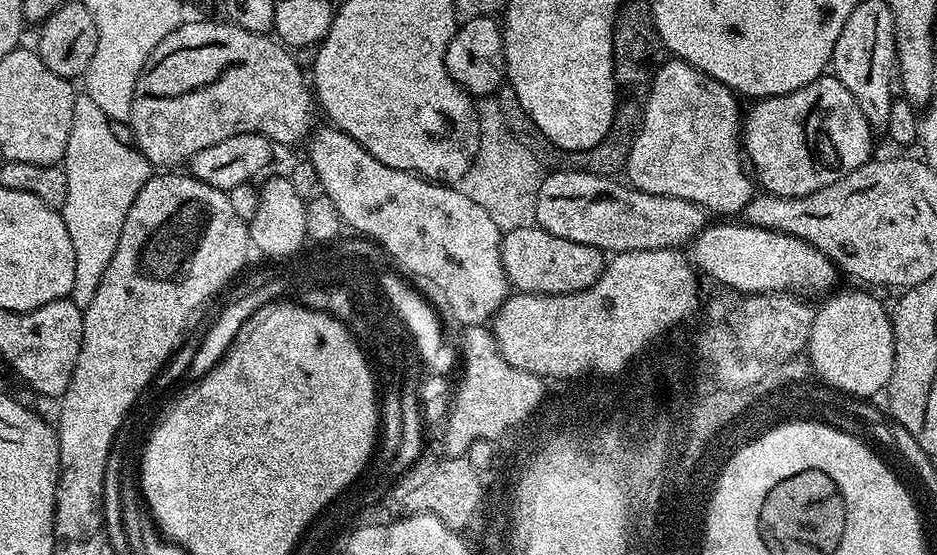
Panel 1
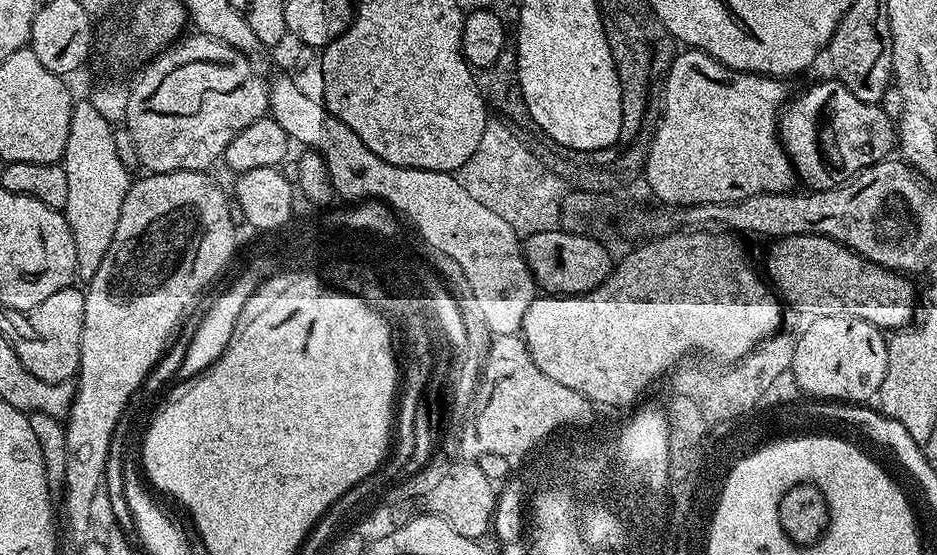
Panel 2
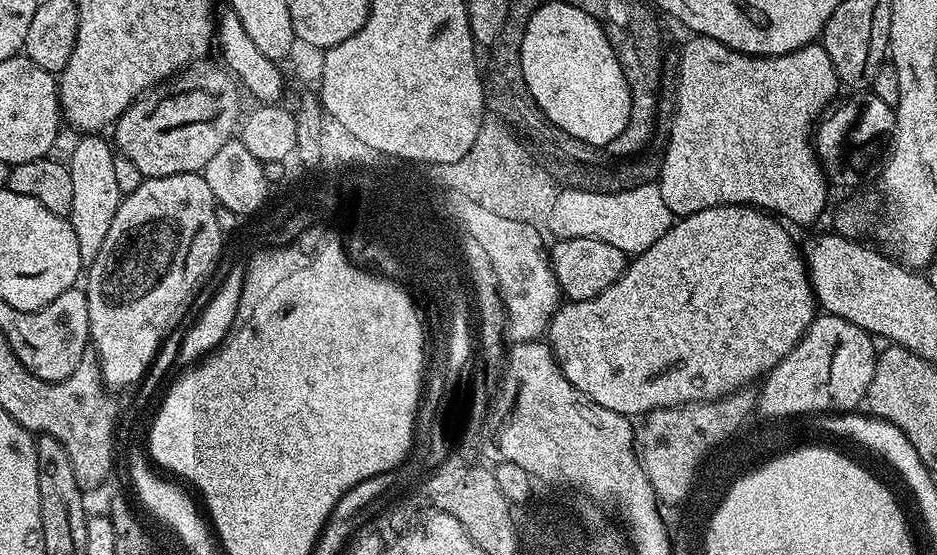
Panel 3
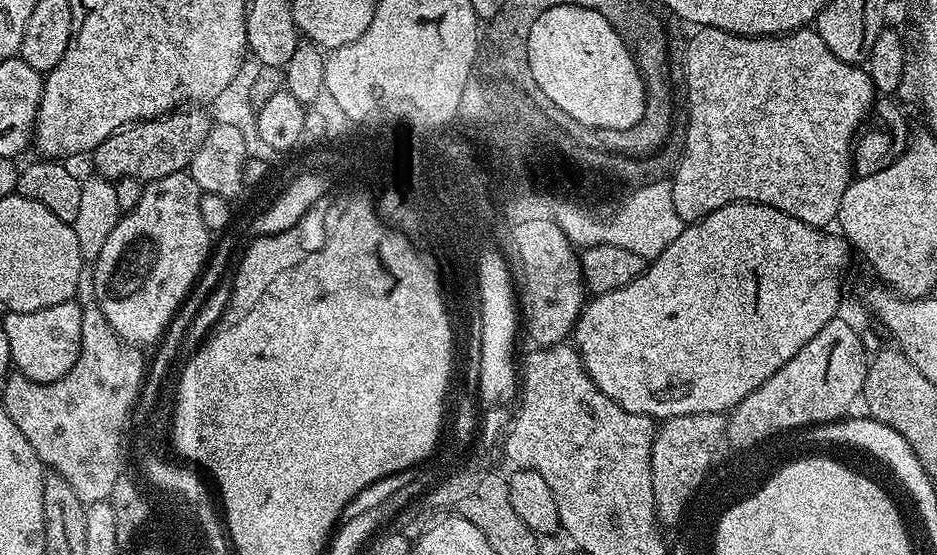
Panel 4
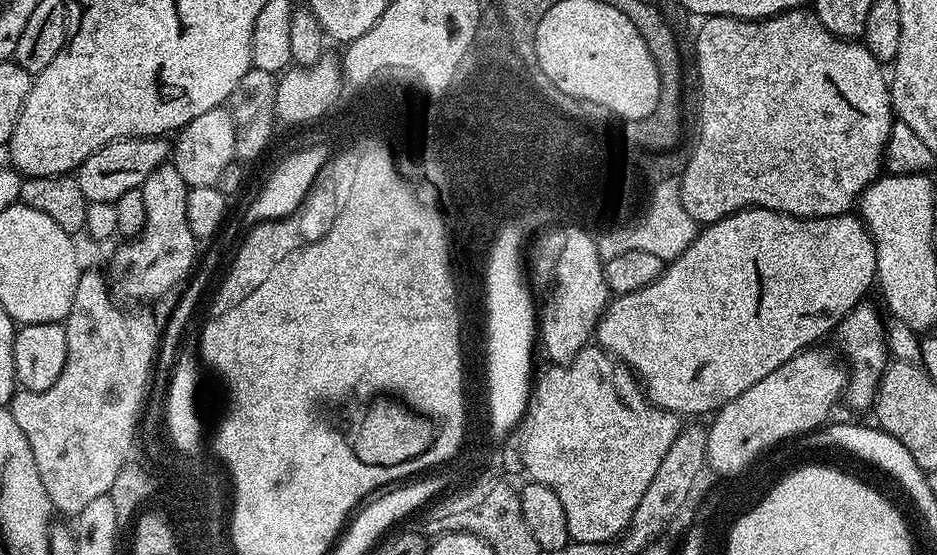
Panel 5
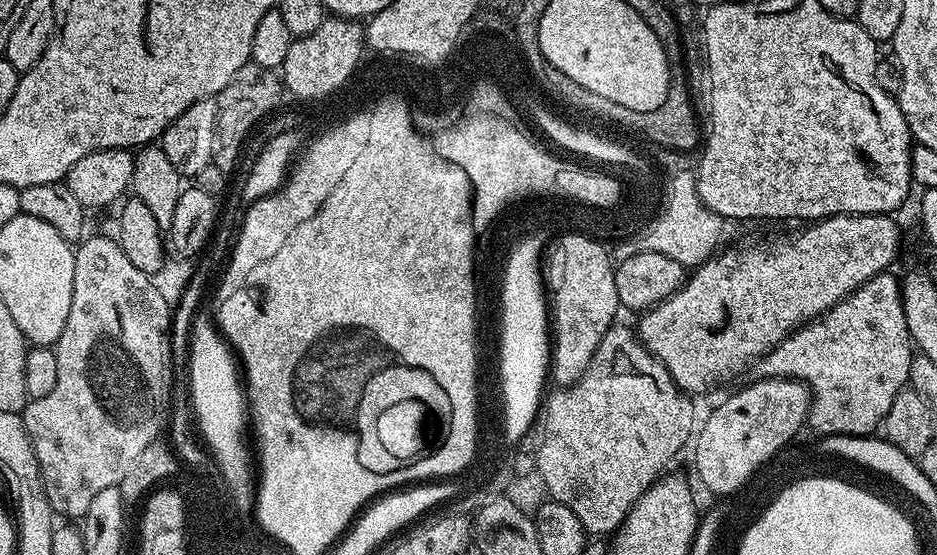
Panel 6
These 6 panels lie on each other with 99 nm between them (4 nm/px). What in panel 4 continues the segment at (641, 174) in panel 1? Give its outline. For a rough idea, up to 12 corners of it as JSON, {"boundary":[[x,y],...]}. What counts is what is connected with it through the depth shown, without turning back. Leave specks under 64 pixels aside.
{"boundary":[[808,26],[702,27],[670,176],[831,225],[878,96]]}

